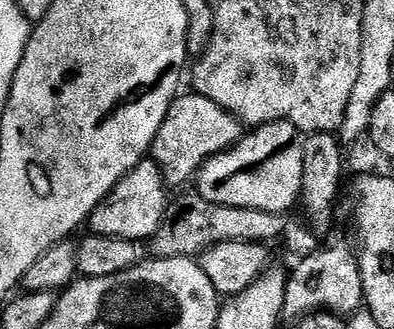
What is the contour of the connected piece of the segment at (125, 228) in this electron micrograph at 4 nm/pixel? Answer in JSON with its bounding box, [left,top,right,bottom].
[87,158,169,243]

